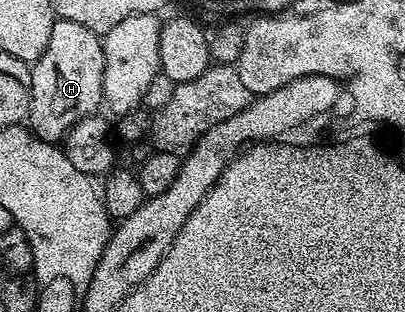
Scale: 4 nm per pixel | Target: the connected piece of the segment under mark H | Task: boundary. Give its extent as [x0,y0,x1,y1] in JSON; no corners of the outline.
[29,18,104,144]

